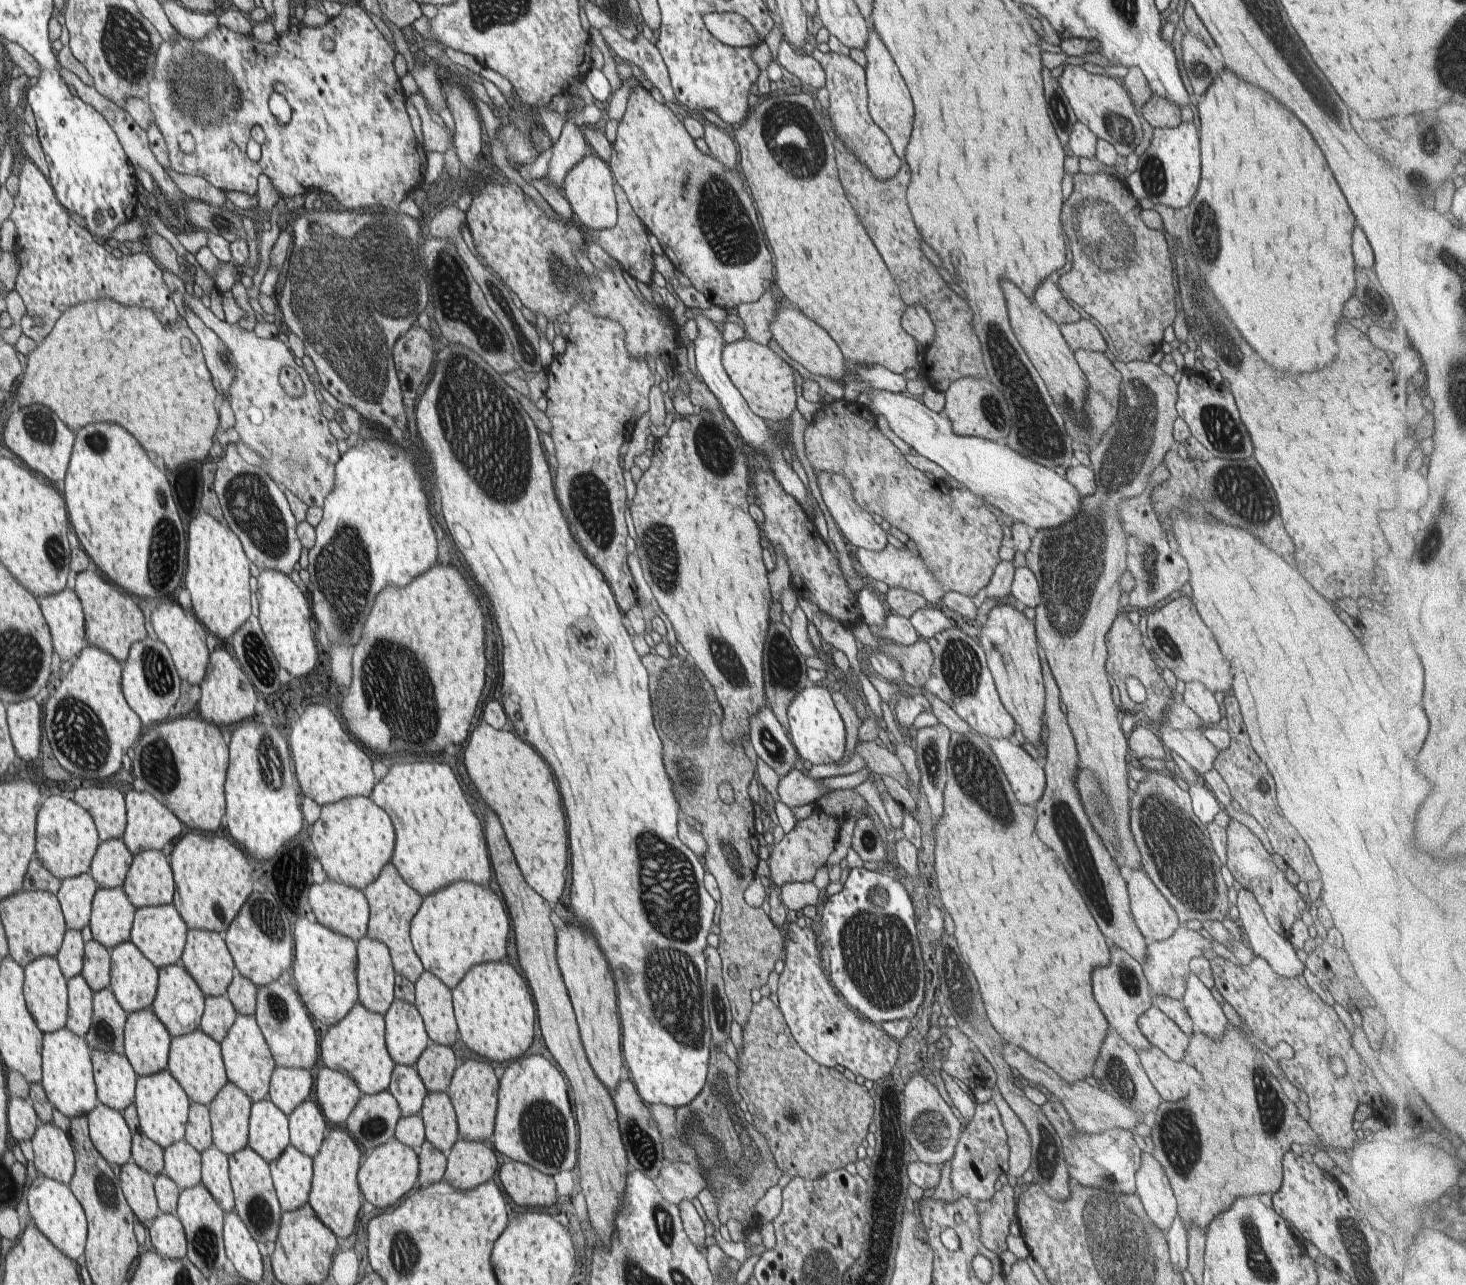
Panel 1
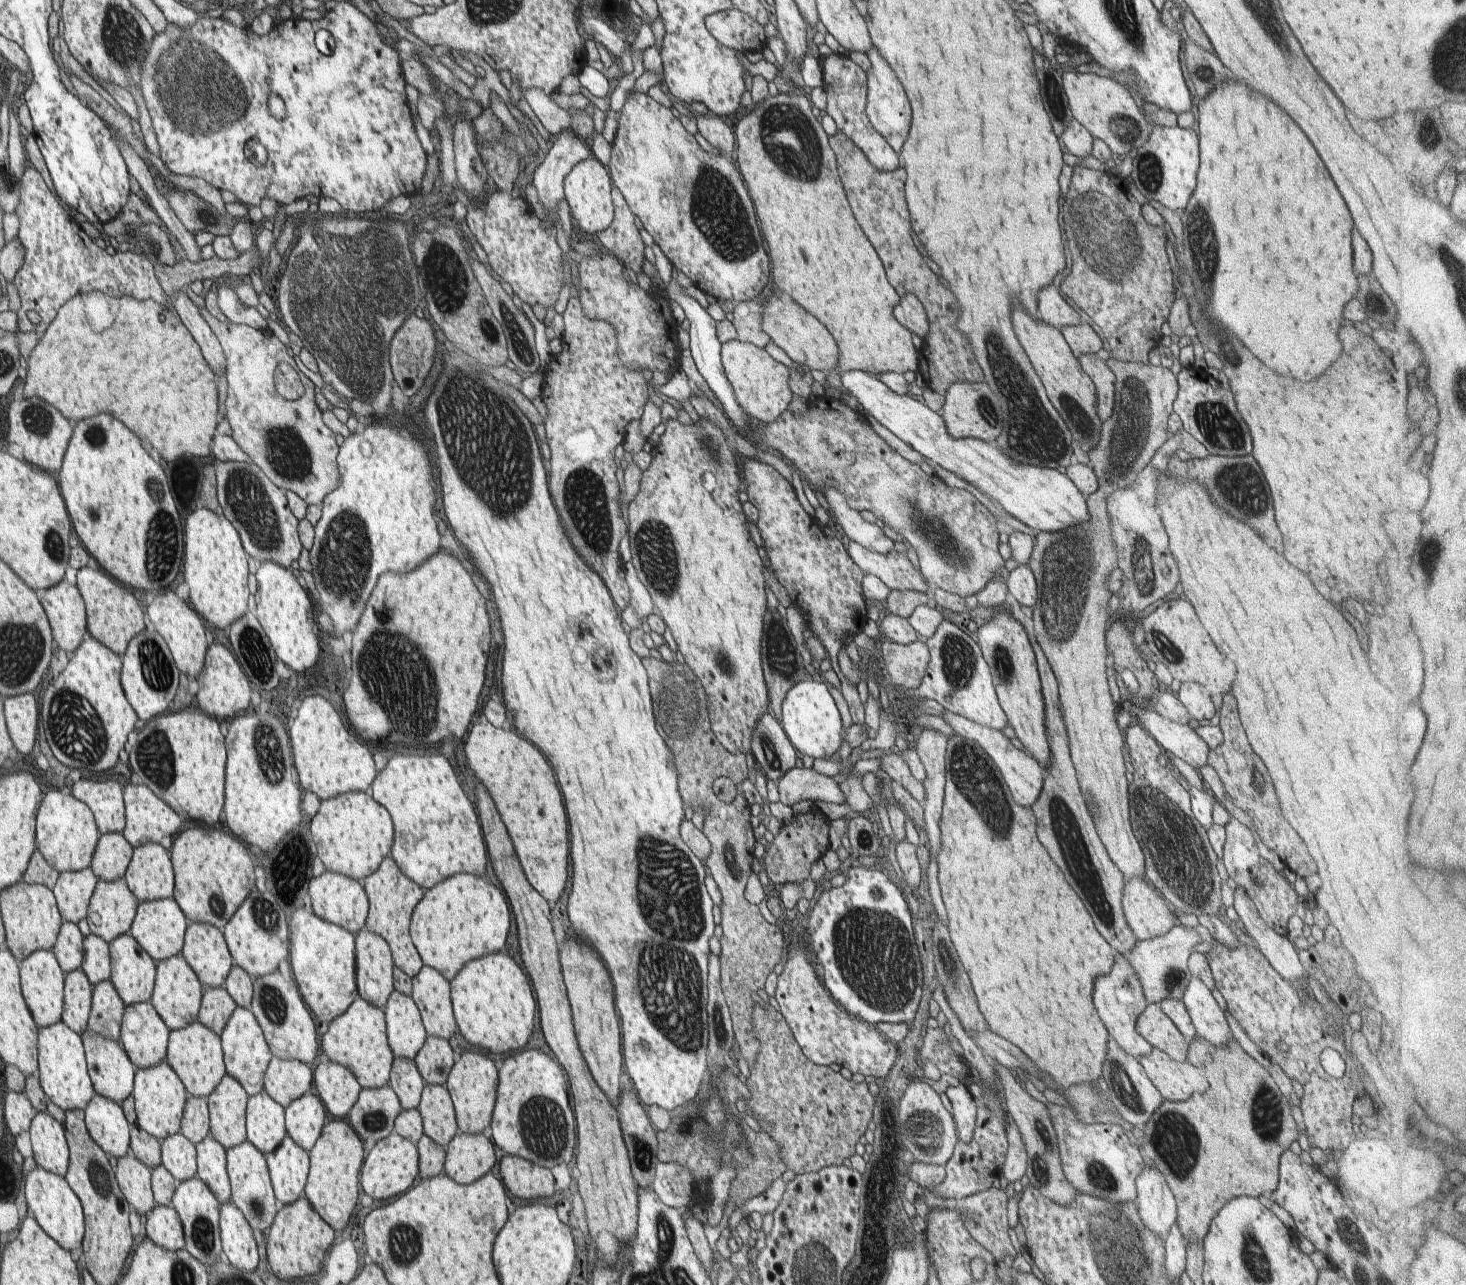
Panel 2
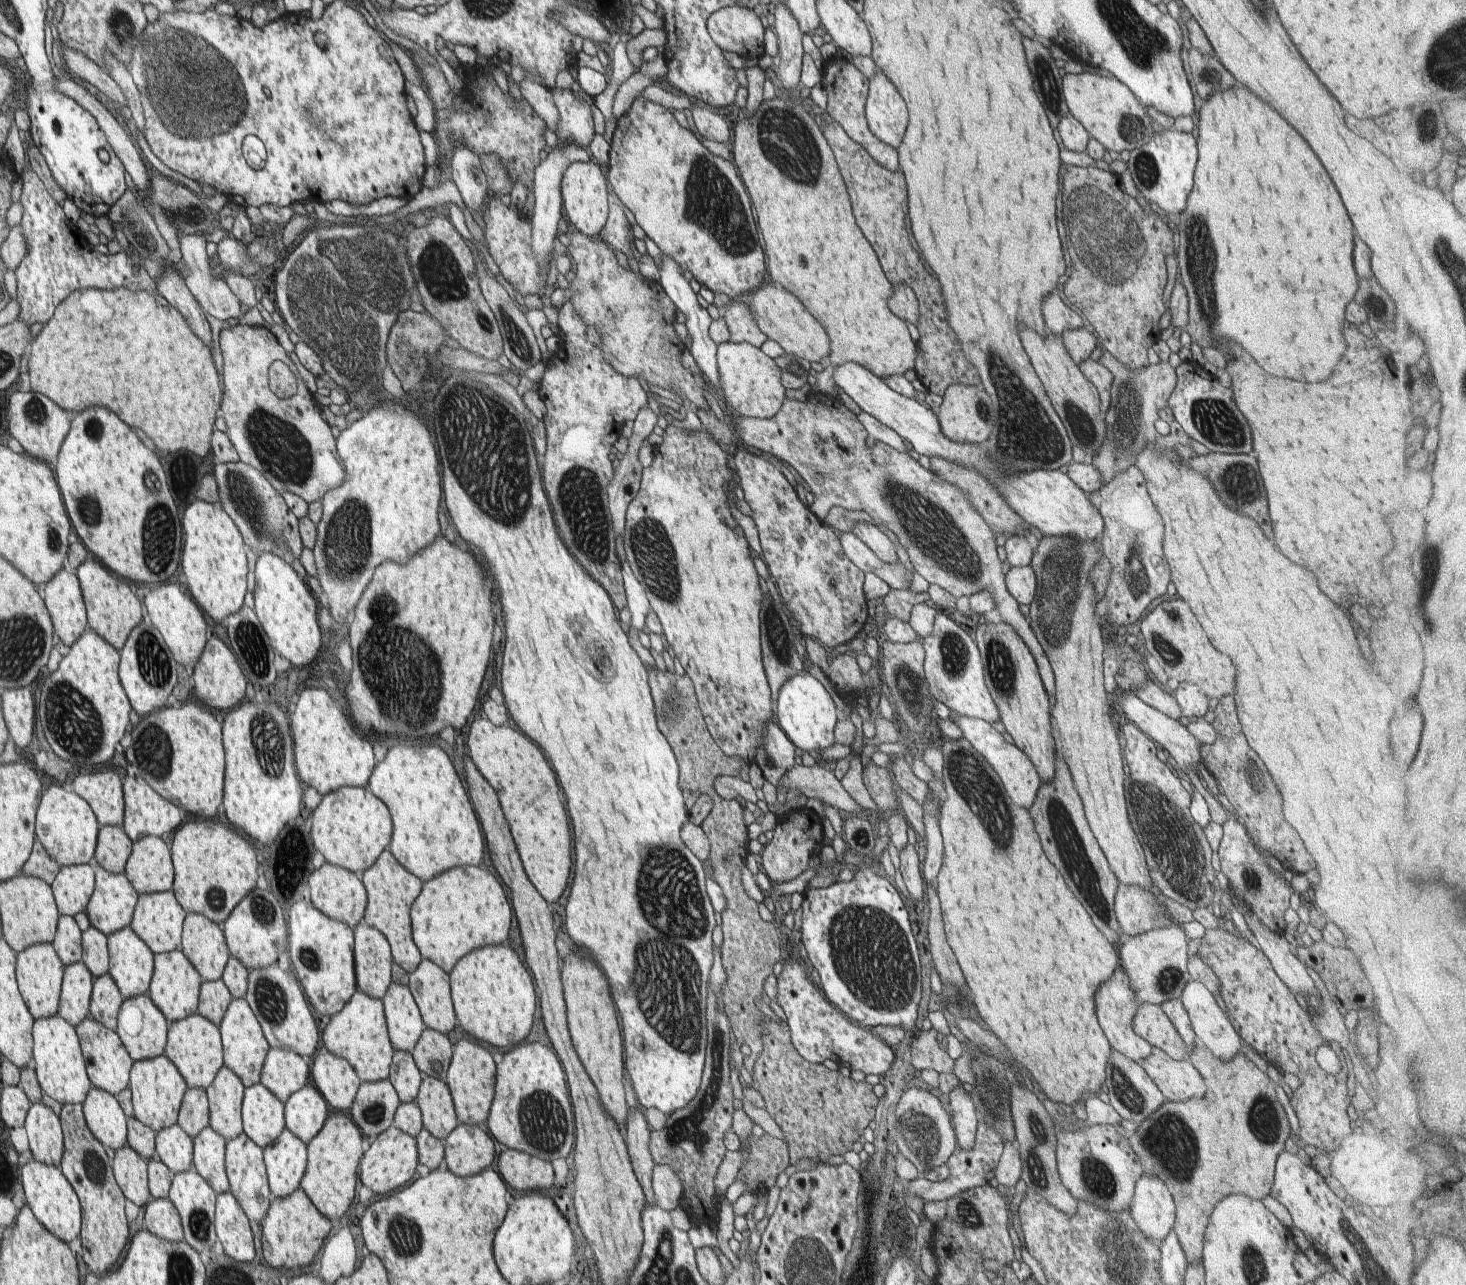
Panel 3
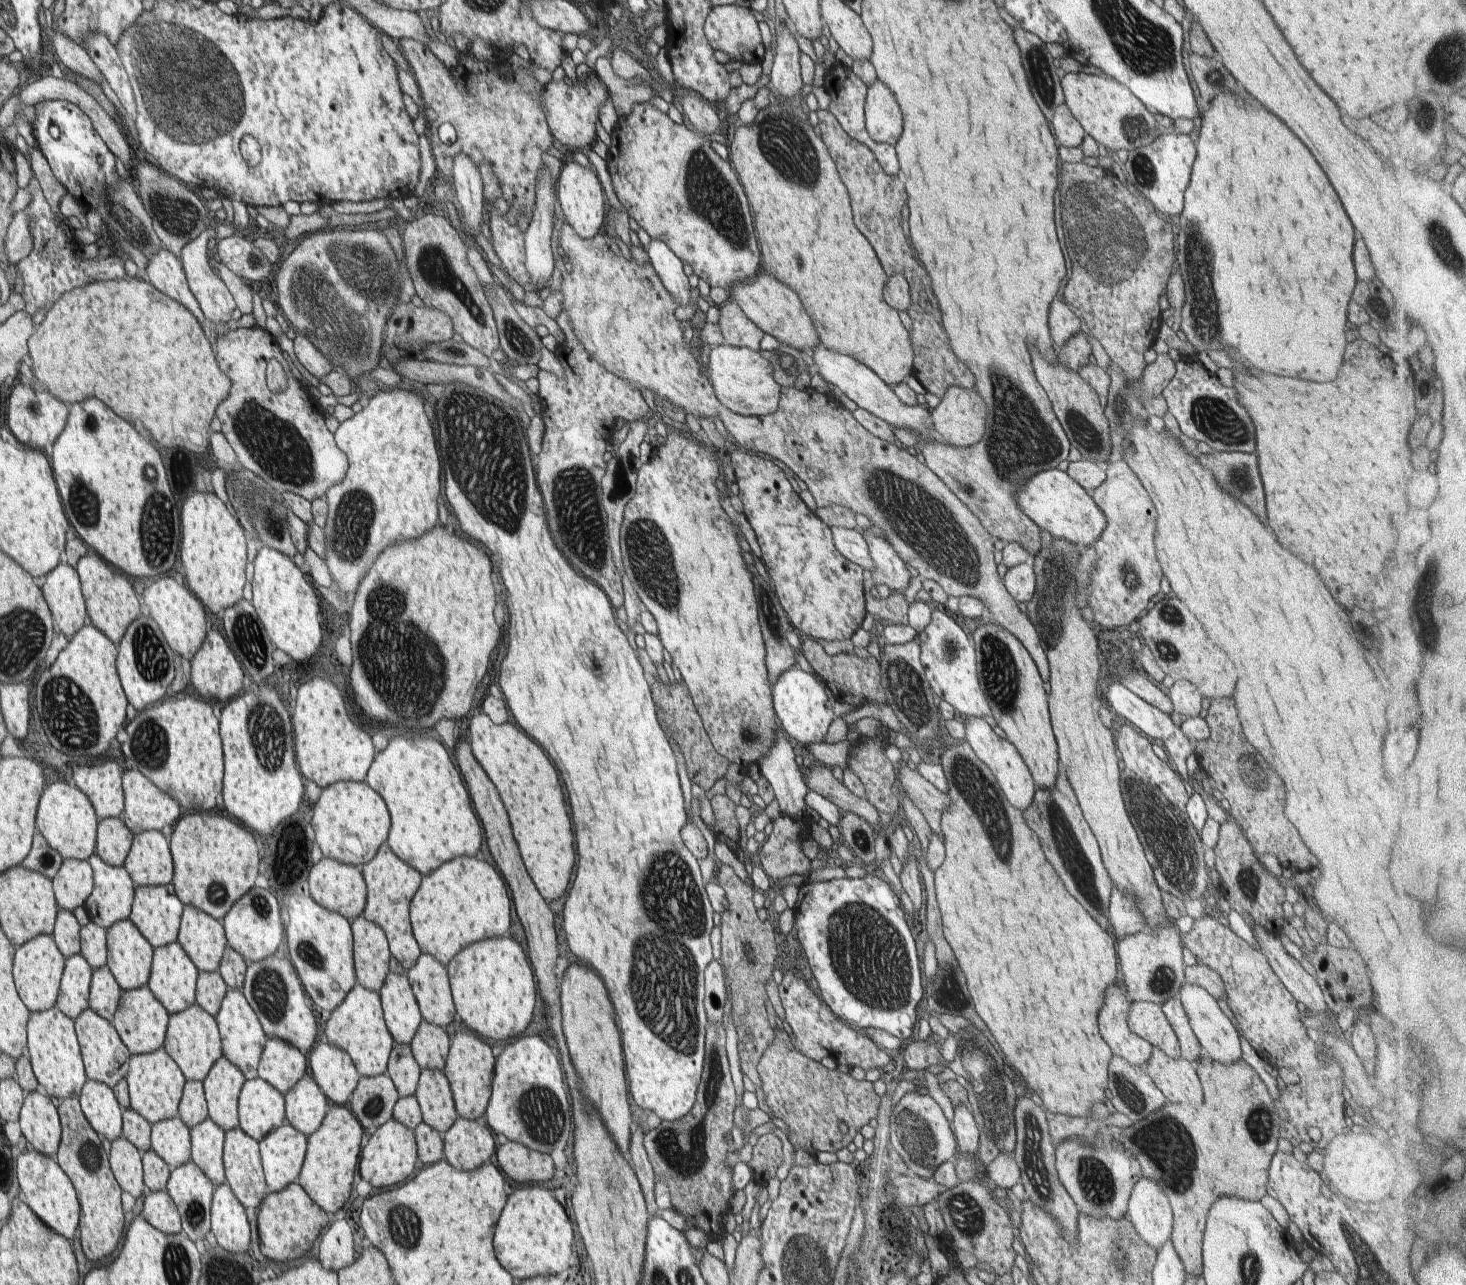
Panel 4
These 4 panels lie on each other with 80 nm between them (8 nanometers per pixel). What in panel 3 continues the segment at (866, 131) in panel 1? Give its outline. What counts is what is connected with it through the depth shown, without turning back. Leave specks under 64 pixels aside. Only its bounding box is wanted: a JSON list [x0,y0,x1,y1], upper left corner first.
[821,56,898,170]

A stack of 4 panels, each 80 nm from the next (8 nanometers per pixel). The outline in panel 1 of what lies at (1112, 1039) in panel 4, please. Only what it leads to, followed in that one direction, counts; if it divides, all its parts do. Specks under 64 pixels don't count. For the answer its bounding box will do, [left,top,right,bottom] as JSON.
[1092,944,1154,1050]

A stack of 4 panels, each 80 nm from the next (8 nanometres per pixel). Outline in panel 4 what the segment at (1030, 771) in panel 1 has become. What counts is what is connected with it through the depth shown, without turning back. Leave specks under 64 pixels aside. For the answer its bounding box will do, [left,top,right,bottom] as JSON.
[965,717,1037,811]

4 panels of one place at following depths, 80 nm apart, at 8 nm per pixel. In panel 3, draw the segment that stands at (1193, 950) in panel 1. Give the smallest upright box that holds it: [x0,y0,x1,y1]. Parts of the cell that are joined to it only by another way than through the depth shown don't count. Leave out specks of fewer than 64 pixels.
[1118,922,1192,1005]

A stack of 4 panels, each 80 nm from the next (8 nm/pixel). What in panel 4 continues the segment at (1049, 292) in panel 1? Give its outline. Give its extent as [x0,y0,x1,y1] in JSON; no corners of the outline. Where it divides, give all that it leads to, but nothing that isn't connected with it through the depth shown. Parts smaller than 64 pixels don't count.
[1048,298,1081,349]

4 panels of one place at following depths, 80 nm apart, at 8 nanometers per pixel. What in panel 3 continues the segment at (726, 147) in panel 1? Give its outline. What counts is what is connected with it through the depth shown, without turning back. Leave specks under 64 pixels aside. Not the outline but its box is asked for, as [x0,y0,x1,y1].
[690,102,730,144]

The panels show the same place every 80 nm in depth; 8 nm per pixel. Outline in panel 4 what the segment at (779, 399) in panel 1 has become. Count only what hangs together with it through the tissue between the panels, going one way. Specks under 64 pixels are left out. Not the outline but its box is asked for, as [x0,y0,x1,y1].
[706,345,781,417]

